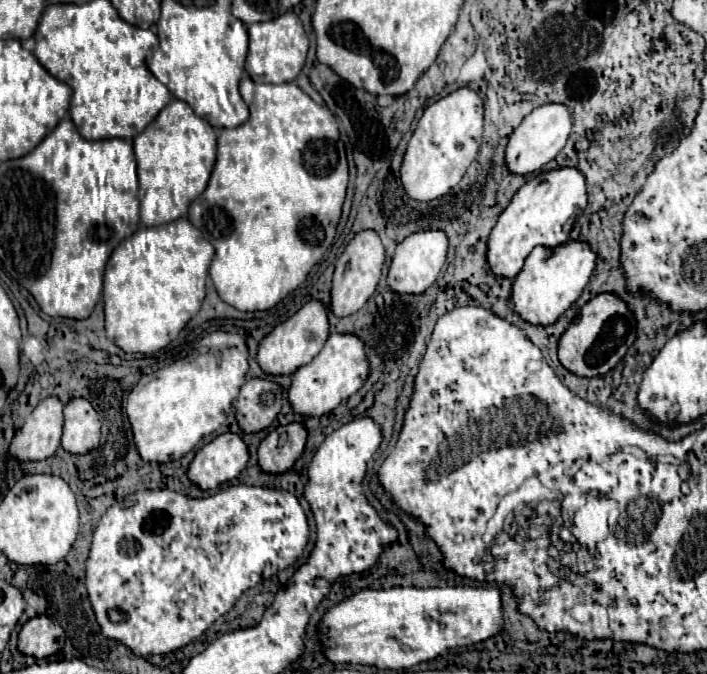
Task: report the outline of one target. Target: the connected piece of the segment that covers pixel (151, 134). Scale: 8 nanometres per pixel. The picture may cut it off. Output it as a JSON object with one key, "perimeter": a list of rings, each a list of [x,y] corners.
{"perimeter":[[[171,100],[153,124],[133,140],[133,150],[137,158],[141,222],[145,226],[157,226],[187,216],[189,204],[207,188],[215,166],[217,136],[211,124],[199,118],[187,102]]]}

